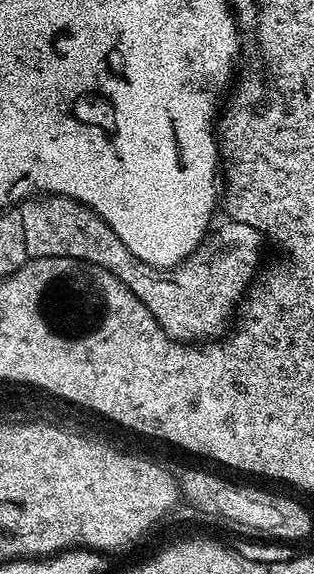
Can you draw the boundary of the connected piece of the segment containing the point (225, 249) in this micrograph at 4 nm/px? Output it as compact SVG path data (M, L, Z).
M38 195L22 204L19 209L23 223L23 239L27 239L30 258L70 257L111 271L151 311L159 327L173 341L182 343L208 343L218 340L230 328L247 290L258 276L257 264L261 261L263 234L255 227L238 221L222 220L222 225L210 228L201 246L185 261L167 270L152 269L147 263L135 259L123 241L94 209L70 197Z

